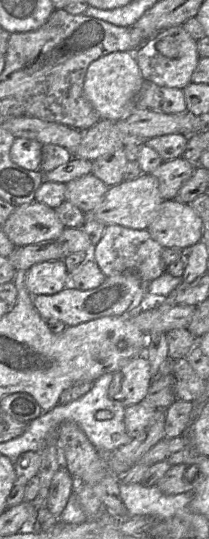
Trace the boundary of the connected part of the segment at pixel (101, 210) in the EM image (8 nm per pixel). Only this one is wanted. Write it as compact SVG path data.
M142 173L138 178L109 187L103 201L85 214L86 220L96 220L108 225L120 225L131 229L147 229L158 214L164 201L159 191L158 180L152 174Z

